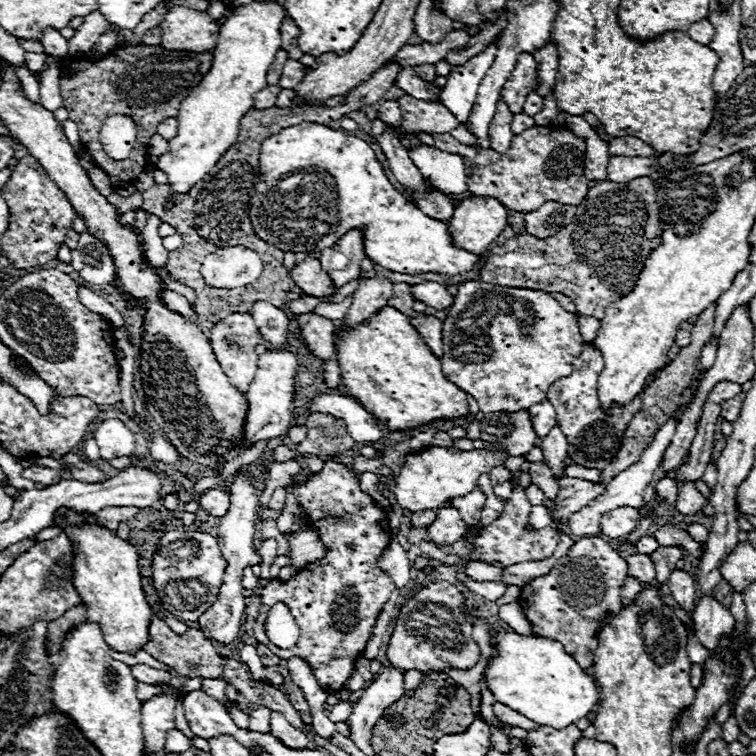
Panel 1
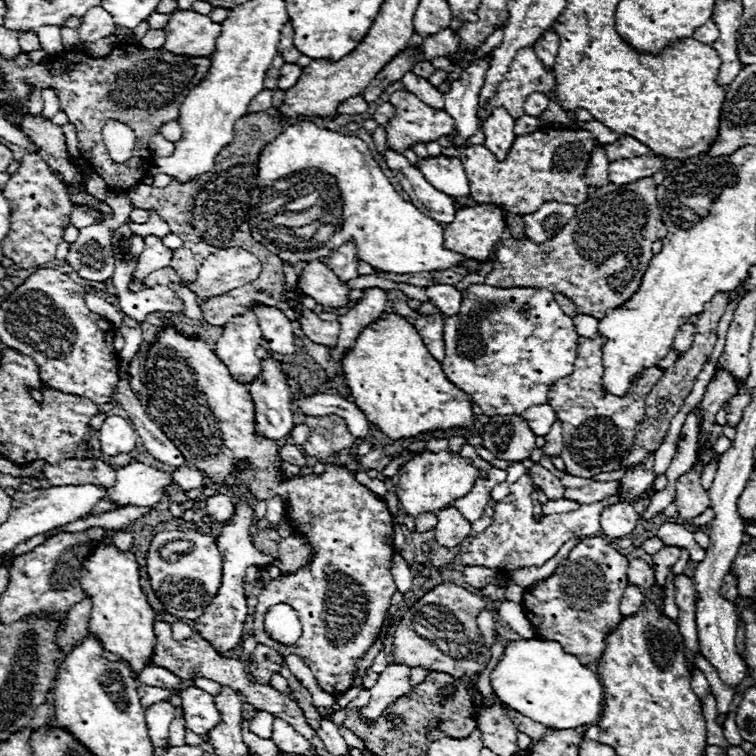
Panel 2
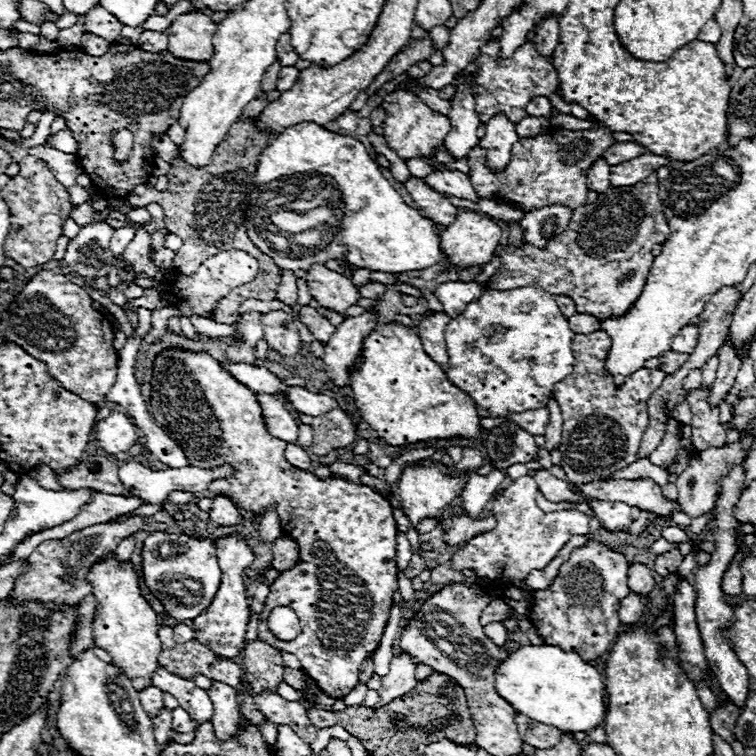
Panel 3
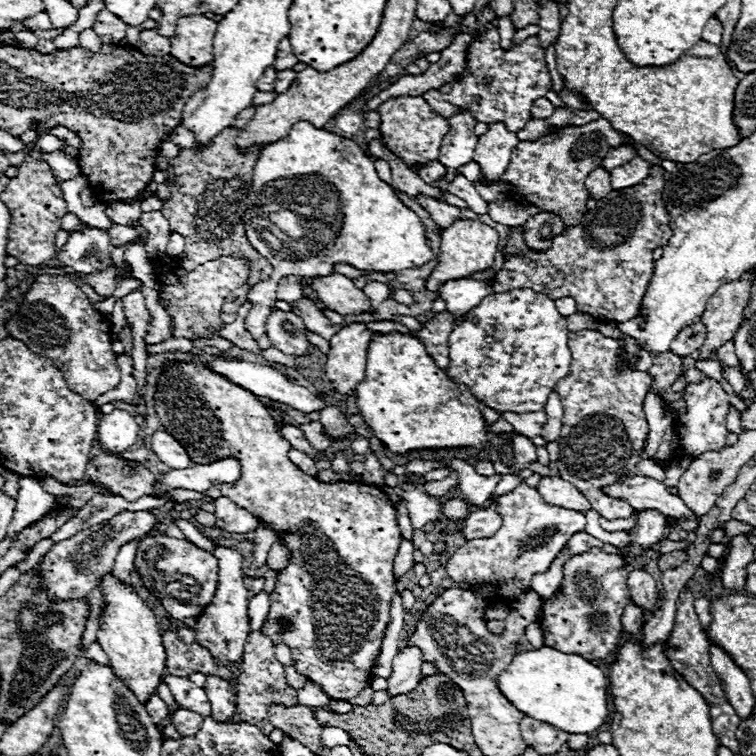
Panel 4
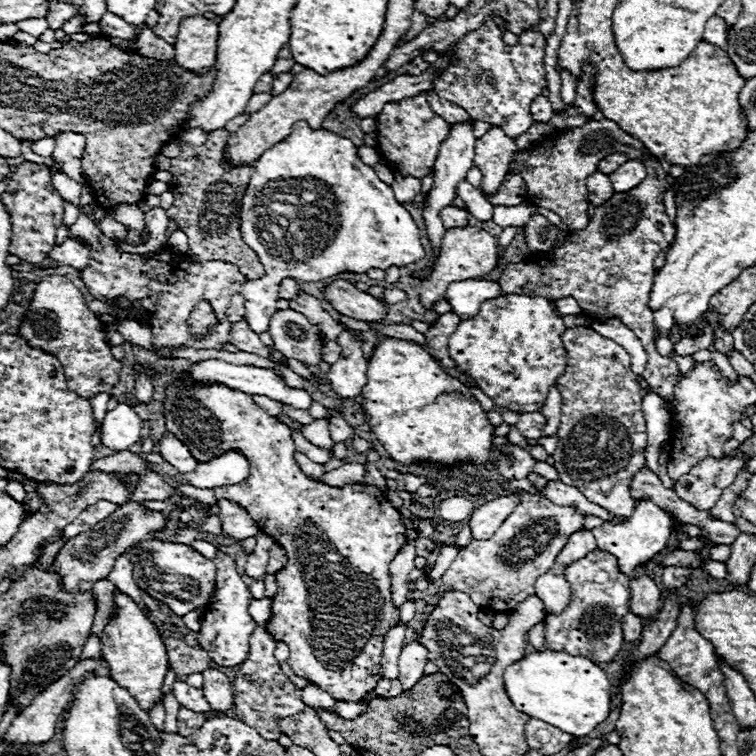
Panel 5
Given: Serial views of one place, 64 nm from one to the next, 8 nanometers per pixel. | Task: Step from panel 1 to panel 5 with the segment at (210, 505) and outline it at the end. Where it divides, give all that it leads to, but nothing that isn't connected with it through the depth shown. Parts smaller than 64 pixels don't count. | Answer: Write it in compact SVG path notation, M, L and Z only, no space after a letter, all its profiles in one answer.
M226 498L218 500L216 504L220 506L218 518L222 522L222 530L228 536L232 536L236 540L244 540L248 536L256 536L258 534L258 530L260 530L258 524L254 522L254 518L242 506L238 506L238 504L234 504L234 502L226 500Z

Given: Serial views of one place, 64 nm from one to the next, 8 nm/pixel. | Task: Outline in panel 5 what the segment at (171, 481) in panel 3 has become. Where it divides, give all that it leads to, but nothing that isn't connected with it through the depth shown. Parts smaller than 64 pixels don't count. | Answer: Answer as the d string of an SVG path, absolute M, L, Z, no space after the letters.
M238 452L222 454L210 462L198 464L192 474L178 472L174 478L178 482L196 486L196 488L216 488L226 484L240 484L248 476L248 460Z

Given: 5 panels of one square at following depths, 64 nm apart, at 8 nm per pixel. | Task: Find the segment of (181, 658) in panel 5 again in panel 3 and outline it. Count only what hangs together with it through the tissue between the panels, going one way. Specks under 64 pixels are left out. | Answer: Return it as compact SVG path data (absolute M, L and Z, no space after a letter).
M158 626L158 636L160 636L160 642L162 642L162 654L158 656L158 664L164 670L170 670L172 674L182 674L182 678L190 678L190 680L194 680L198 674L202 674L202 676L208 676L210 680L226 682L228 686L234 686L234 688L242 686L242 676L244 676L242 666L236 664L236 662L232 662L232 660L218 658L210 650L210 646L206 646L206 644L202 644L198 640L176 644L172 640L172 628L170 626Z

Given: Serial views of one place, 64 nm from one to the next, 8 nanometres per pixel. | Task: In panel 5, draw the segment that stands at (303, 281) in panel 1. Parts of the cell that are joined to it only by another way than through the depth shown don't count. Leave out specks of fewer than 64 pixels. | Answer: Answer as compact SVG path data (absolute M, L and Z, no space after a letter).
M334 280L324 288L326 302L340 314L364 320L364 322L378 322L384 318L384 306L376 298L366 292L360 292L348 280Z

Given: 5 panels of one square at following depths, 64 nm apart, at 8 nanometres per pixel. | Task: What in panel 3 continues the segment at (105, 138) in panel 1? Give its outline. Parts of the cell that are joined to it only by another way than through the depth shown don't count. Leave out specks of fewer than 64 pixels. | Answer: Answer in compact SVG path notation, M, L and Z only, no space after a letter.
M118 130L112 134L112 146L114 146L114 160L124 162L130 156L134 144L134 136L130 130Z

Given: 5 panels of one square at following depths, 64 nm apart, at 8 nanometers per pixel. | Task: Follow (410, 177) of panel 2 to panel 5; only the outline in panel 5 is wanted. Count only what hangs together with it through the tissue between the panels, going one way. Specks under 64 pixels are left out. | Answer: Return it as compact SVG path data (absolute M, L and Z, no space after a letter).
M446 206L446 210L440 212L440 218L442 218L442 224L444 228L454 228L454 226L466 226L468 220L466 220L466 210L462 208L454 208L454 206Z

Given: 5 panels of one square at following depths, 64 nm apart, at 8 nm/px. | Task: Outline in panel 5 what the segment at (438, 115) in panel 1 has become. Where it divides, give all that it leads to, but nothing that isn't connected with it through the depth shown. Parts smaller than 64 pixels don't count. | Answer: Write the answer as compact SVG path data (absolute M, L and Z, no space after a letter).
M418 94L406 100L388 102L376 116L376 132L380 136L378 152L388 164L398 166L402 176L410 174L414 178L424 178L428 170L434 166L440 144L446 140L450 132L450 124L430 110L426 94Z

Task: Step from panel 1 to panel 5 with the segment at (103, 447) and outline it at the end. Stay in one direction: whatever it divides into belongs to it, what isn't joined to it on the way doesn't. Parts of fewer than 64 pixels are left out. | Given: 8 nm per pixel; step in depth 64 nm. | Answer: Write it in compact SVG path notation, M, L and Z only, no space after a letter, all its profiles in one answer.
M118 404L102 420L100 442L114 452L122 452L140 440L140 430L142 422L138 414L130 406Z

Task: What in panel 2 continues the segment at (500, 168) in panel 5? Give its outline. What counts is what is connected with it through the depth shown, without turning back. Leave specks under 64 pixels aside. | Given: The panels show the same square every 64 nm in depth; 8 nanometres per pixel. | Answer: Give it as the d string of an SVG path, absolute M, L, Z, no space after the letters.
M496 108L492 112L492 116L482 124L482 130L486 134L484 146L496 154L498 160L504 160L510 146L514 144L514 118L504 110L504 108Z

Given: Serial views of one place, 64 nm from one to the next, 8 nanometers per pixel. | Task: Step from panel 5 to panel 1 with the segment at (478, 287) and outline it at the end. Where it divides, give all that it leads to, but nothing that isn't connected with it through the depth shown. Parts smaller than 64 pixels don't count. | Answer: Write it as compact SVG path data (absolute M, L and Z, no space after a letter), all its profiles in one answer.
M424 282L424 284L414 284L410 286L410 294L414 300L420 300L432 308L438 308L438 310L444 310L452 304L452 296L448 294L448 290L438 284L438 282Z

